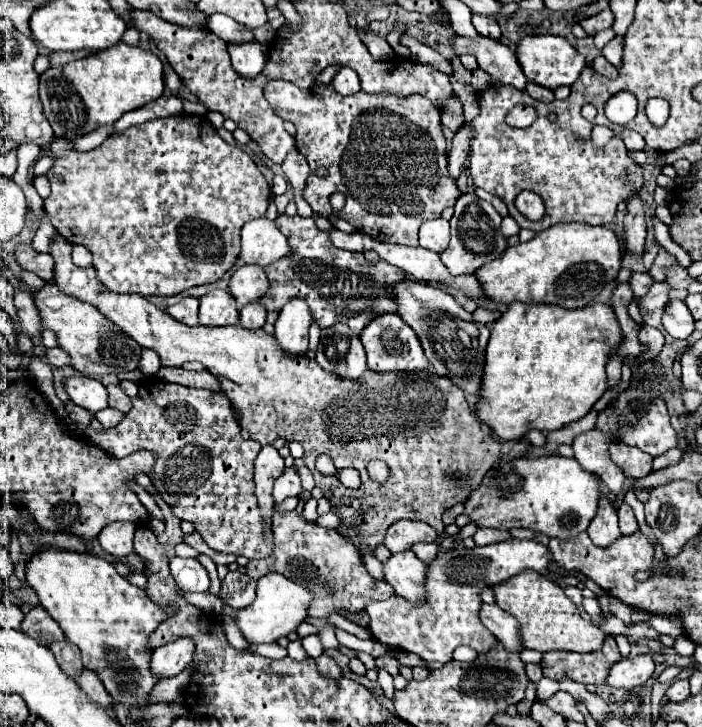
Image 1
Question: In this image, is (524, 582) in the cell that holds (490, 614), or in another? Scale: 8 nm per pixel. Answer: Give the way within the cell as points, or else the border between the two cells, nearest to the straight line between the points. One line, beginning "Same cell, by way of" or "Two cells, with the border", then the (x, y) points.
Two cells, with the border (496, 604), (499, 607), (501, 607), (503, 611), (511, 613), (511, 615), (514, 615), (519, 620), (519, 623), (521, 624), (521, 635), (524, 648)

